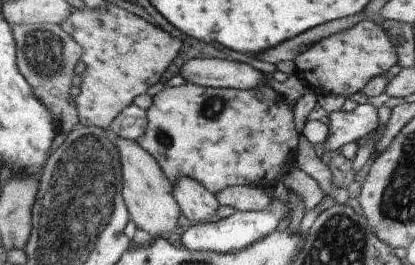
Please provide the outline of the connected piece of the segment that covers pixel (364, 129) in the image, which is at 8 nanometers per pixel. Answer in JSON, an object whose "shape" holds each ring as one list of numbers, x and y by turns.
{"shape":[[357,105,348,113,340,111,330,113,328,141,324,147,336,151,344,145,357,142,373,131,379,123,378,108,374,105]]}

